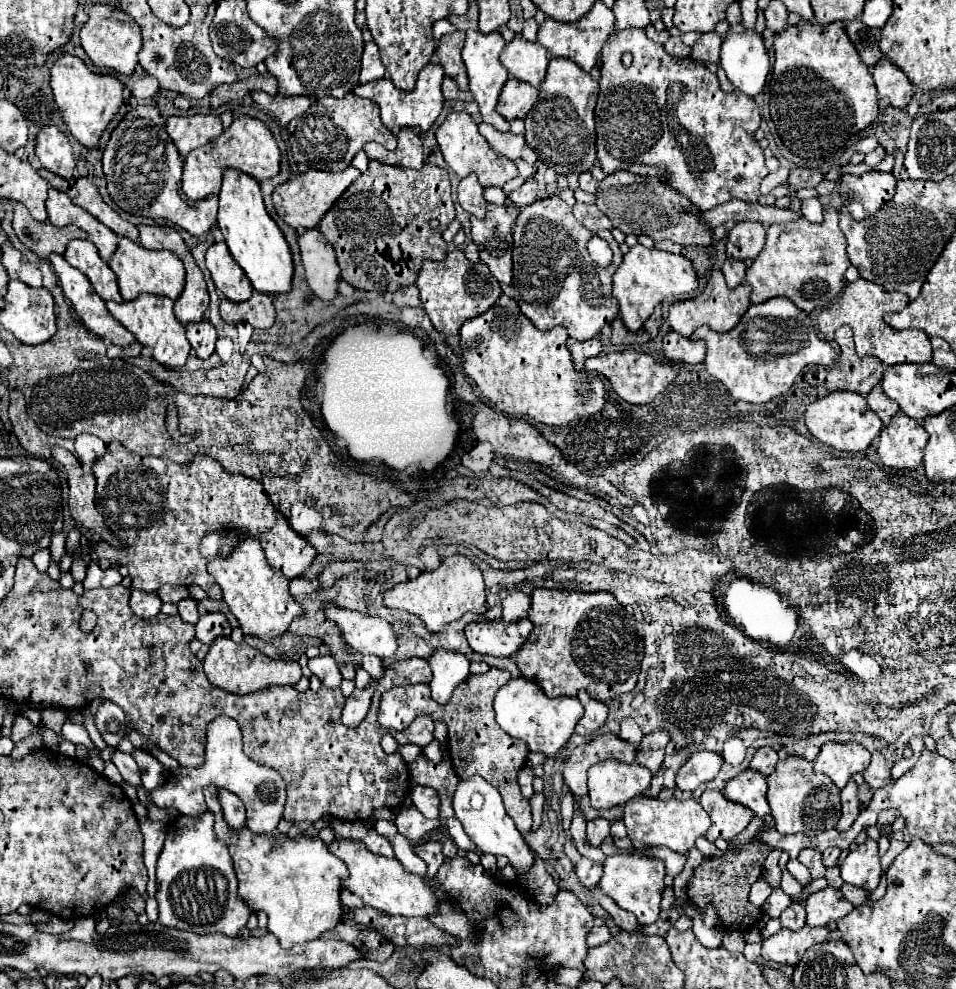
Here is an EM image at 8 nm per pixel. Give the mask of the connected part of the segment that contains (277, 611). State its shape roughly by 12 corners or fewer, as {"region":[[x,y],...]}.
{"region":[[200,540],[208,574],[244,634],[278,638],[302,614],[260,542]]}

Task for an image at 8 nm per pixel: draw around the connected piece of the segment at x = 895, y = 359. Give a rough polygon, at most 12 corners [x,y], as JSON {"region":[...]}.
{"region":[[858,278],[818,316],[822,334],[848,324],[858,356],[888,366],[932,362],[928,334],[884,314],[908,296]]}

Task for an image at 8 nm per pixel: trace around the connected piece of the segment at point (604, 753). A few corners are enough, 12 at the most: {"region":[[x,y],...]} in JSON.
{"region":[[616,734],[574,748],[564,782],[576,796],[586,790],[588,768],[608,758],[632,764],[636,748]]}

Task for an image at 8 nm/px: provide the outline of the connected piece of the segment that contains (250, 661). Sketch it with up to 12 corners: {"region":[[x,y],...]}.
{"region":[[216,638],[204,658],[214,686],[250,694],[294,686],[296,660]]}

